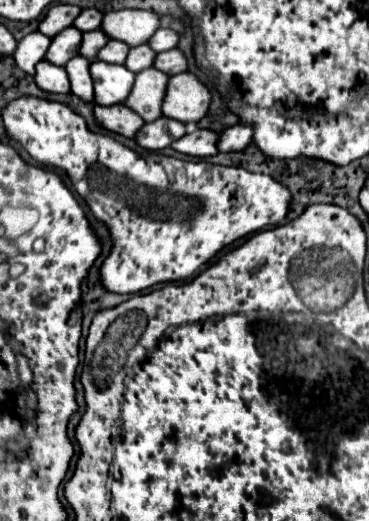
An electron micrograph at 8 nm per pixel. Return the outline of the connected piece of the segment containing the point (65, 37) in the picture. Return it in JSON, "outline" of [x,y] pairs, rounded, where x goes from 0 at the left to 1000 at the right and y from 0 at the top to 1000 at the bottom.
{"outline":[[[201,50],[179,54],[173,61],[163,61],[141,73],[141,84],[136,84],[119,115],[136,123],[152,123],[152,127],[173,127],[195,107],[211,107],[217,77],[222,77],[217,58],[206,58]]]}

